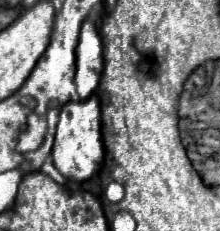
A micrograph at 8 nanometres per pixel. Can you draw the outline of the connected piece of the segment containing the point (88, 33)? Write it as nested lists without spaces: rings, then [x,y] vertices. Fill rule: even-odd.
[[[86,20],[82,24],[80,42],[76,48],[74,84],[76,84],[80,100],[88,100],[96,92],[102,78],[102,68],[104,68],[104,60],[102,60],[100,34],[96,32],[96,26]]]

